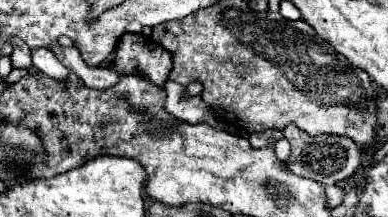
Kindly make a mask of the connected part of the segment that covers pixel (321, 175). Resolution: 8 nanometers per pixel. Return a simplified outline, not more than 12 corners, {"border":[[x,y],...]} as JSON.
{"border":[[285,126],[287,168],[337,184],[361,166],[347,136],[309,136]]}

